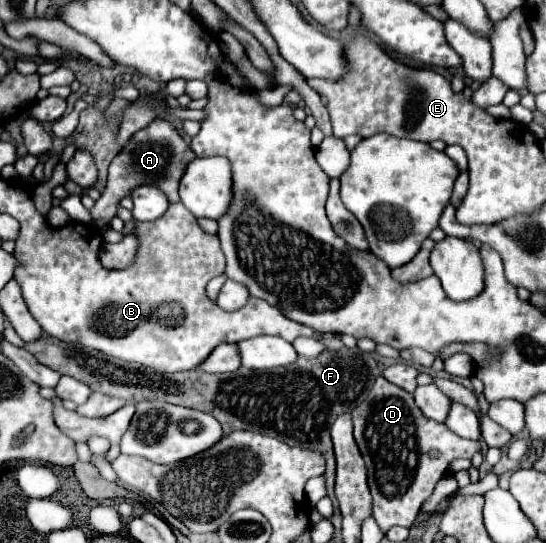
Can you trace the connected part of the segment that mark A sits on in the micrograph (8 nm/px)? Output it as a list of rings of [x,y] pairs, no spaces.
[[[152,121],[148,127],[140,129],[130,137],[130,141],[124,145],[124,149],[114,157],[108,169],[108,185],[102,197],[96,201],[96,205],[90,209],[92,223],[104,221],[106,225],[116,215],[116,201],[130,195],[130,191],[138,185],[156,185],[162,189],[170,203],[178,201],[178,181],[184,175],[184,167],[194,159],[196,155],[192,149],[184,143],[184,139],[176,133],[174,125],[168,121]]]

